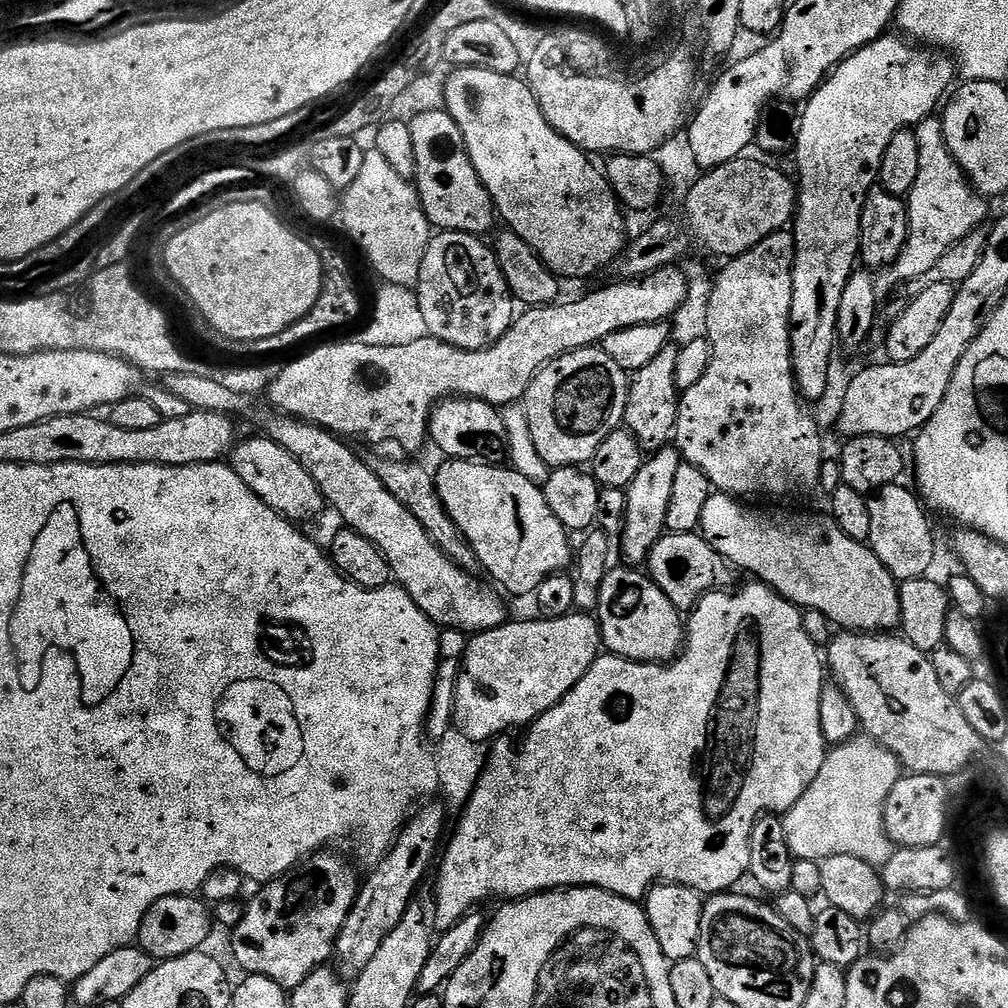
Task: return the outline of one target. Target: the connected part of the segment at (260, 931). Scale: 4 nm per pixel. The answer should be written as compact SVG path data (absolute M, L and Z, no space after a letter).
M320 850L311 857L310 863L312 863L312 868L316 872L300 872L297 871L295 874L289 874L286 876L281 876L279 880L270 880L263 885L264 888L252 901L247 901L246 907L244 909L244 917L237 924L236 928L231 929L230 936L232 936L232 956L241 964L245 969L245 973L251 974L253 976L265 976L270 978L278 984L278 986L284 988L285 990L291 990L297 988L302 981L305 980L307 976L312 973L316 968L325 967L333 959L334 953L336 951L336 939L338 934L342 930L342 926L346 922L346 918L350 914L350 910L356 905L356 893L360 891L361 881L356 880L356 872L339 856L336 852L328 852L332 850Z

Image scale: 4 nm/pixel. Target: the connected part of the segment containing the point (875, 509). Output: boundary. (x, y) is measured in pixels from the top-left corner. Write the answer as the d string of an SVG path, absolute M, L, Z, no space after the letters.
M900 482L888 484L879 488L869 499L870 538L866 541L882 566L886 566L886 570L898 582L927 577L928 567L936 556L936 540L932 537L932 524L927 516L929 513L921 497L911 487L903 488L902 485Z

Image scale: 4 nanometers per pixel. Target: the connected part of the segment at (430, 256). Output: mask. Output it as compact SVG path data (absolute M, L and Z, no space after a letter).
M441 231L433 235L422 258L418 282L414 285L418 306L422 306L422 314L426 318L428 335L467 352L489 348L491 344L498 342L498 338L506 334L514 319L513 294L498 266L495 251L489 245L487 248L484 242L481 237L471 236L465 232Z

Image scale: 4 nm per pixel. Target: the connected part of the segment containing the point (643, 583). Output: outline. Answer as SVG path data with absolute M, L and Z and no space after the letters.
M628 566L619 567L606 572L601 583L600 604L595 611L603 647L611 655L637 660L639 664L666 664L675 660L683 649L686 635L682 613L658 590L651 576Z

